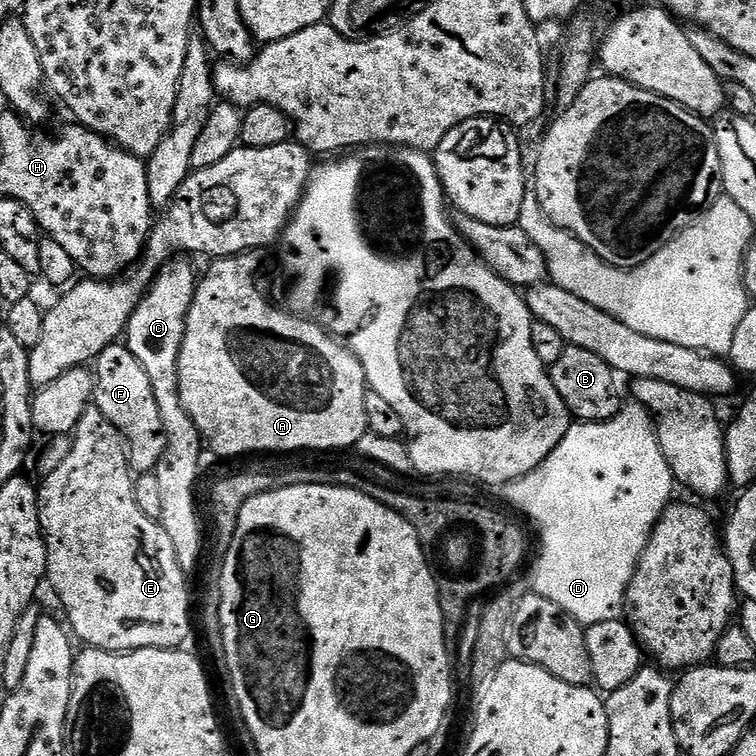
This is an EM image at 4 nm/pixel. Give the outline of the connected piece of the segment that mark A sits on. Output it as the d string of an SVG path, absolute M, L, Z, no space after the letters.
M249 250L247 252L242 252L238 256L226 256L223 258L216 258L211 261L212 264L208 268L208 273L201 275L199 277L196 293L194 294L194 302L190 306L190 314L186 318L186 334L182 338L182 350L178 354L178 386L180 387L180 404L186 410L186 414L190 414L190 418L194 422L194 426L200 431L203 443L208 444L217 452L220 456L244 456L247 452L300 452L305 448L308 452L328 452L331 448L350 448L350 450L355 449L359 440L362 436L368 432L368 419L366 418L364 410L364 397L366 395L366 381L364 379L364 371L360 365L360 359L353 354L353 352L348 351L347 347L337 337L333 336L329 331L325 331L319 325L312 323L312 321L307 319L301 319L299 316L292 315L284 308L277 306L275 303L273 305L262 293L256 289L256 267L259 266L260 260L255 251Z

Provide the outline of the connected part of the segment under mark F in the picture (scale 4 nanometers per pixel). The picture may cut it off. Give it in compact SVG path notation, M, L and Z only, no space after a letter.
M127 343L108 344L106 350L102 350L102 354L94 361L94 375L96 377L94 407L119 430L121 436L130 440L132 436L133 442L136 443L130 448L130 467L133 473L155 473L158 462L166 450L168 439L164 437L161 429L152 403L152 391L142 366L138 366L138 358L130 354Z

